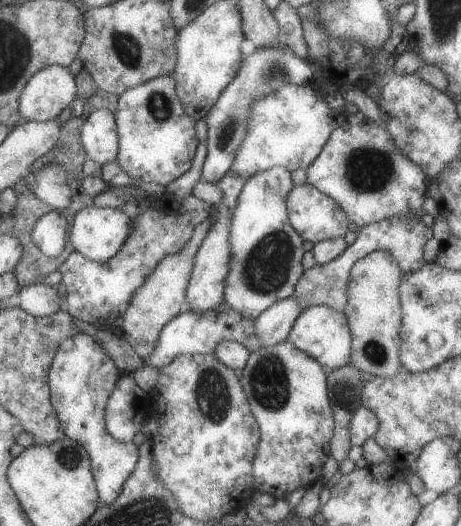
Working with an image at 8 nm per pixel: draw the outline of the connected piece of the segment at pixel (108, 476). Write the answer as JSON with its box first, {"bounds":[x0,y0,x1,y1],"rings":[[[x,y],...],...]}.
{"bounds":[49,332,139,506],"rings":[[[82,332],[62,341],[49,374],[53,405],[65,433],[89,450],[102,506],[111,505],[122,494],[126,481],[139,464],[139,446],[134,442],[120,442],[107,429],[109,398],[121,375],[114,359],[101,343]]]}

